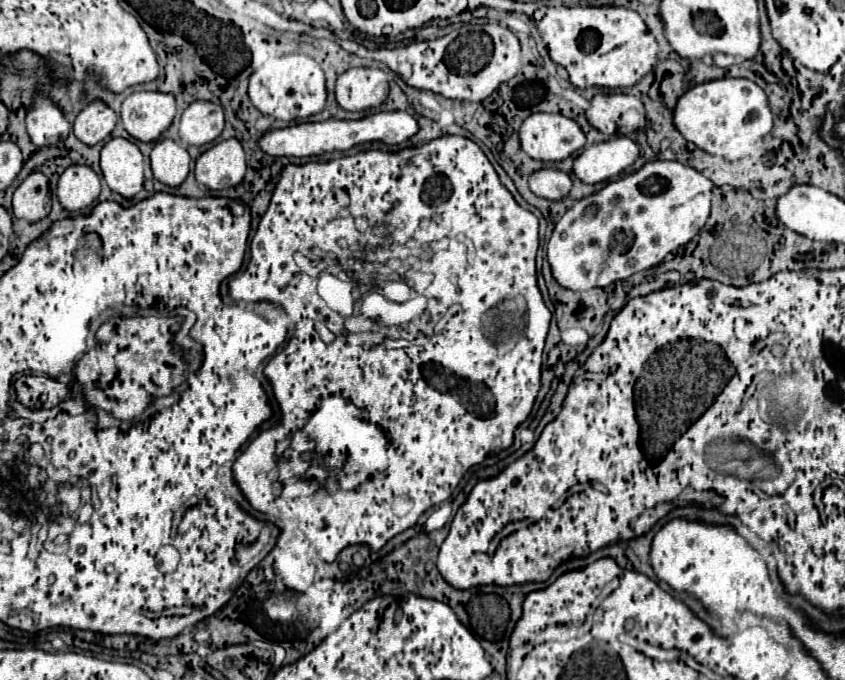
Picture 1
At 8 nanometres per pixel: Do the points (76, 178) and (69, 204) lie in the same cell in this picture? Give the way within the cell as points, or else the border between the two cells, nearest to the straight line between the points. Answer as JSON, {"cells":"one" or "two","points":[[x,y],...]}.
{"cells":"one","points":[[75,191]]}

